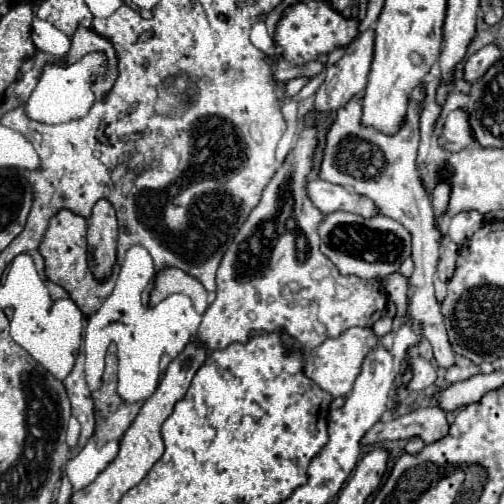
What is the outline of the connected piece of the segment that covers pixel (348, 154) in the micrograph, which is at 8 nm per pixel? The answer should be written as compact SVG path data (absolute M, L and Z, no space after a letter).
M353 98L345 108L339 108L337 118L327 132L327 146L325 146L325 156L321 162L319 176L327 182L341 184L349 190L369 196L381 208L381 214L397 220L409 230L411 242L413 242L411 258L415 264L413 276L409 278L411 326L417 336L423 336L431 342L437 366L447 370L455 364L455 352L451 348L451 342L445 330L441 304L435 300L435 292L433 292L433 274L439 262L441 230L437 228L437 222L433 220L431 196L425 190L417 164L415 164L417 144L420 140L420 113L421 101L411 100L403 128L395 136L385 136L361 124L361 102L359 98Z

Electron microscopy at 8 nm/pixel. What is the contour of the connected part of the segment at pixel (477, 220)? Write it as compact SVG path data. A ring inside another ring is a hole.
M471 210L471 212L459 212L451 218L451 224L449 224L449 238L455 242L455 244L465 244L469 240L469 236L473 236L473 232L477 232L477 228L481 228L485 222L485 216L477 210Z

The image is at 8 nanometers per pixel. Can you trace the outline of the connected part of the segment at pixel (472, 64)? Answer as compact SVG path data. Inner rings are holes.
M487 44L479 52L475 52L467 62L465 62L465 80L473 82L479 76L483 76L497 60L501 60L501 50L495 44Z

